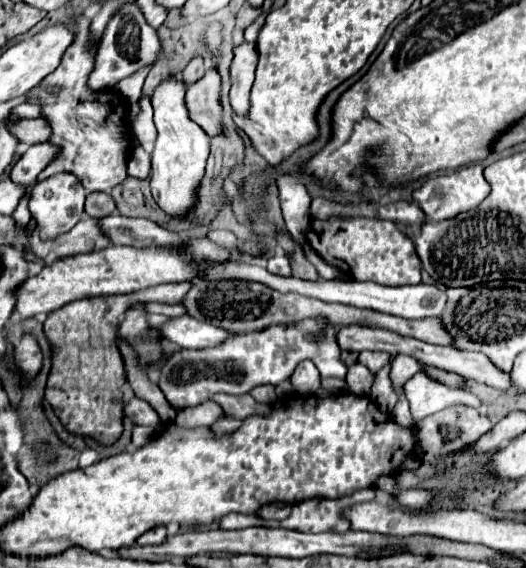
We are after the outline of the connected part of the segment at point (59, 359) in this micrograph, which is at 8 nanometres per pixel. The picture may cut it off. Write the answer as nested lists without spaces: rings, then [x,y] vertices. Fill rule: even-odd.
[[[171,283],[171,285],[159,285],[145,291],[137,291],[131,295],[111,295],[111,297],[89,297],[73,301],[53,313],[47,315],[47,321],[43,325],[45,337],[51,345],[51,371],[47,377],[45,387],[45,399],[53,407],[55,415],[63,423],[63,427],[73,435],[83,435],[95,439],[99,445],[113,445],[121,433],[123,433],[123,385],[125,385],[125,371],[123,371],[123,357],[117,349],[117,323],[119,317],[135,303],[141,301],[157,301],[157,303],[169,303],[177,305],[181,303],[183,295],[191,283]]]

